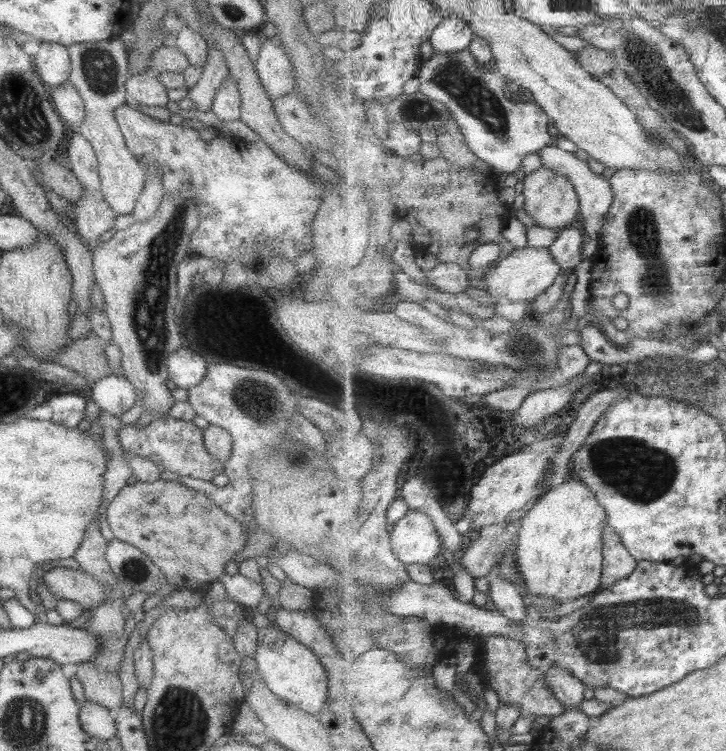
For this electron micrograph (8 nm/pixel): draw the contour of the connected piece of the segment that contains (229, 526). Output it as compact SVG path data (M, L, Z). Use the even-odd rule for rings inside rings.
M158 479L152 482L140 482L126 485L112 499L106 510L106 518L114 538L121 540L150 556L160 567L168 583L173 588L200 590L206 582L218 581L224 574L226 564L244 551L248 542L248 533L244 525L226 514L206 493L194 490L180 481Z

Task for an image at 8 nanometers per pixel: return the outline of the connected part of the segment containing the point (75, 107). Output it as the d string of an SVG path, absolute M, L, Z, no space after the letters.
M70 80L51 89L51 100L56 112L70 124L82 122L86 116L85 104Z

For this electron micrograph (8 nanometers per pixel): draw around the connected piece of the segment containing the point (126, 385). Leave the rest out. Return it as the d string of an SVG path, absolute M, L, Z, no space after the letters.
M110 374L96 381L91 388L91 400L100 407L101 413L122 417L137 404L135 388L124 375Z

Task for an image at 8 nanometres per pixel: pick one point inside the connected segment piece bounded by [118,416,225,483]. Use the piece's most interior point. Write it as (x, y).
(178, 445)

